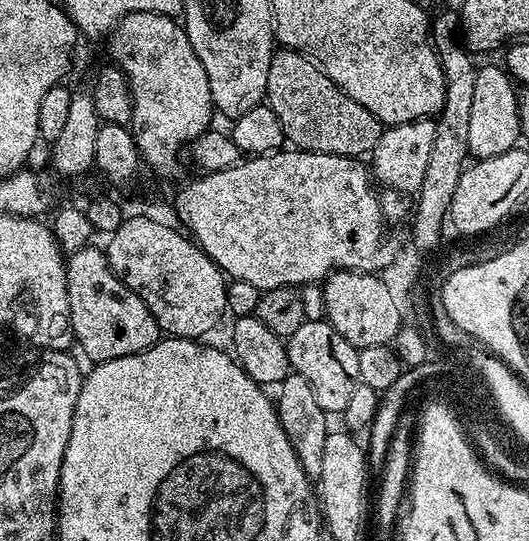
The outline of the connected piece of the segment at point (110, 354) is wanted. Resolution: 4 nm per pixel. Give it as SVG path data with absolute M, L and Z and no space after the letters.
M91 244L69 255L66 264L70 323L76 345L84 348L95 364L132 356L160 341L158 321L152 312L110 270L105 249Z

